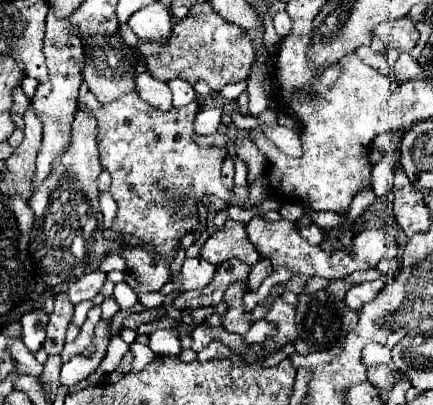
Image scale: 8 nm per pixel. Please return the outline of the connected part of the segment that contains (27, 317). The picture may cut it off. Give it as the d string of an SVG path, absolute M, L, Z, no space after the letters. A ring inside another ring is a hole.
M32 310L26 312L22 318L22 330L24 330L24 344L34 354L44 346L46 340L46 326L48 326L48 314L44 310Z

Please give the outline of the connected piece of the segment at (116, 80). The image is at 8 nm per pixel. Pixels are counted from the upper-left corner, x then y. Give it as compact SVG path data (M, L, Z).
M118 34L92 36L84 42L84 82L100 104L110 104L124 94L136 92L136 52Z

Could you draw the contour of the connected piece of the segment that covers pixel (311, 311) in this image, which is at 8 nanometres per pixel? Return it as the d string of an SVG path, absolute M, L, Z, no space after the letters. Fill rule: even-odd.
M326 290L312 294L312 298L304 292L298 296L298 308L296 308L298 334L304 338L304 342L308 342L310 350L328 350L334 344L342 342L344 336L356 326L356 322L358 322L358 314L348 310L344 302L338 302Z

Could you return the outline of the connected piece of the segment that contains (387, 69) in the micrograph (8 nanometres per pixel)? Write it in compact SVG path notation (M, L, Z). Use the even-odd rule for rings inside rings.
M361 46L355 52L363 63L374 68L380 74L386 76L392 74L392 67L388 64L385 55L374 52L369 46Z

